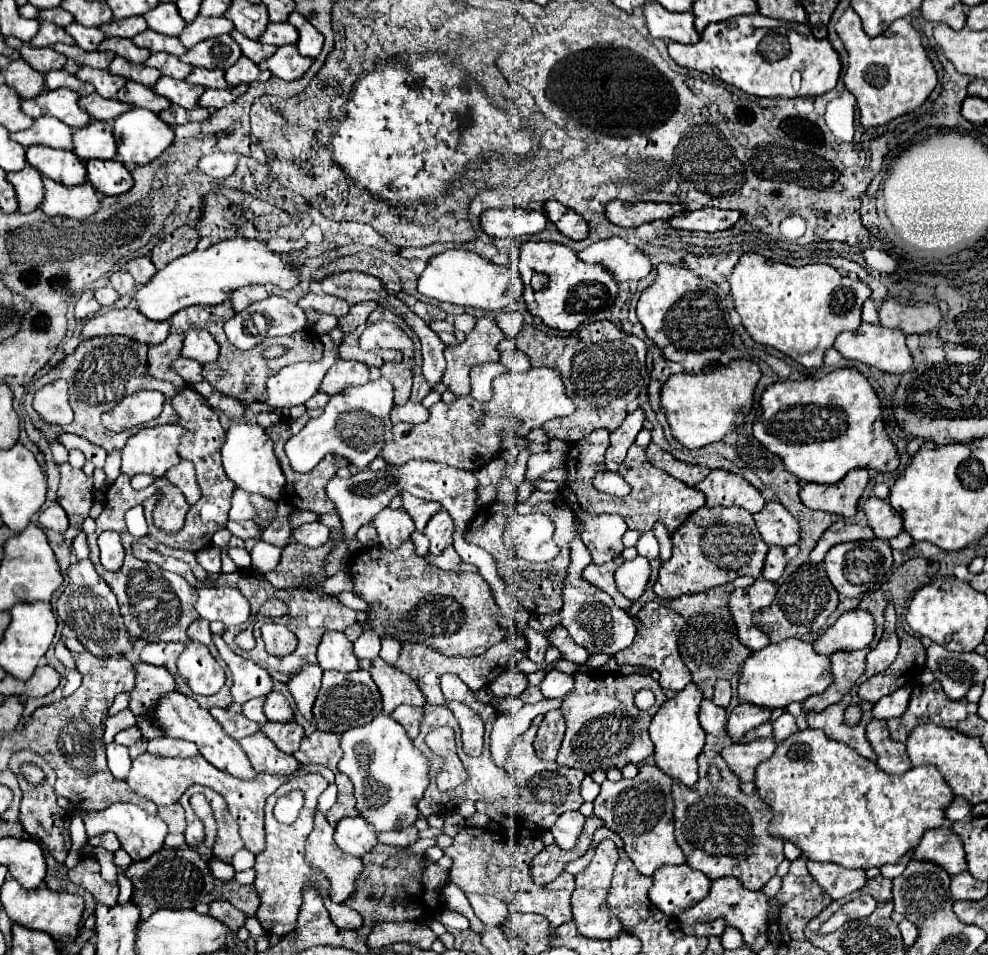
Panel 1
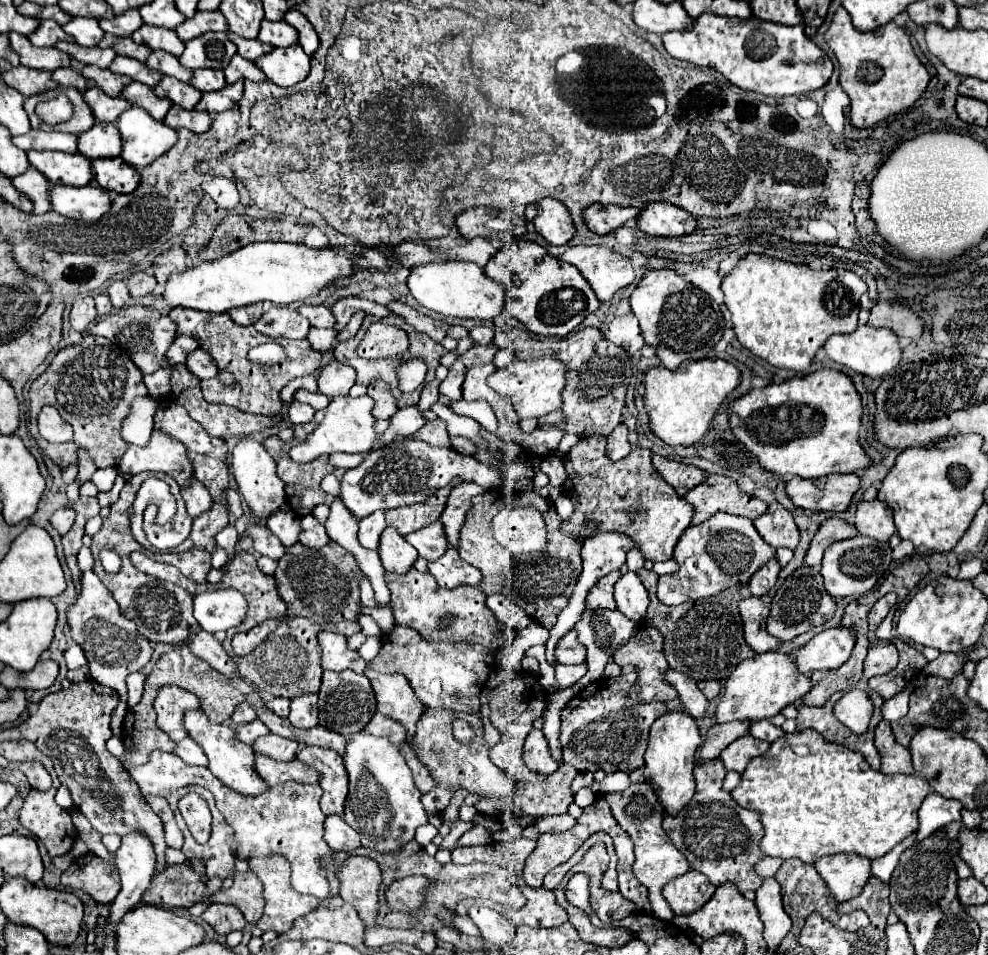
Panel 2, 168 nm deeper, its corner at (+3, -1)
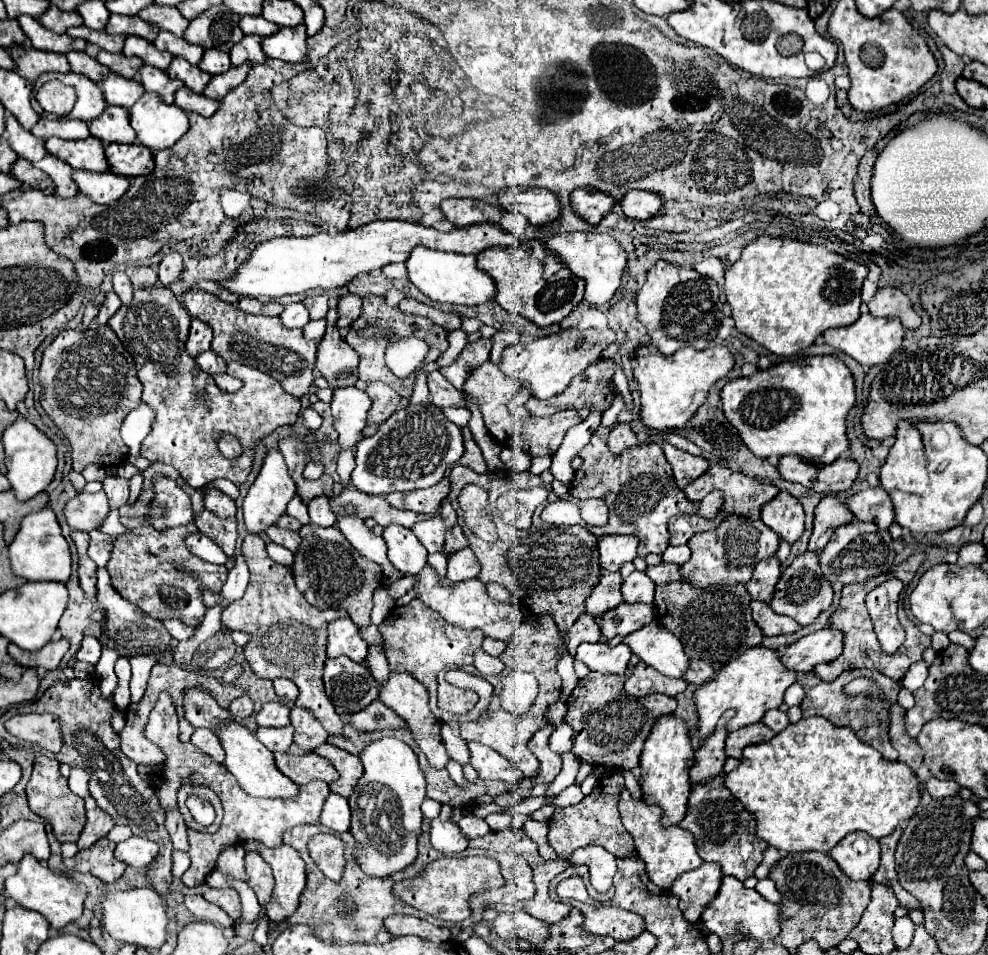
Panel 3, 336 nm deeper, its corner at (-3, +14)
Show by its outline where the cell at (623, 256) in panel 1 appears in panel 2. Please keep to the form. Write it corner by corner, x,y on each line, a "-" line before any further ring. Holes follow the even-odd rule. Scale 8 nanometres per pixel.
604,245
568,247
560,255
560,261
578,267
600,301
608,301
618,289
636,279
630,259
610,251

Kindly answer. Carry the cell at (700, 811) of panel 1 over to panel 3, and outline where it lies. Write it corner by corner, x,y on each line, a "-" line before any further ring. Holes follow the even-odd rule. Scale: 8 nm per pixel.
724,774
716,776
708,784
696,784
692,788
690,800
688,800
688,812
684,820
680,822
680,828
690,830
696,840
698,854
704,862
716,862
722,868
724,876
734,876
738,880
746,880
754,876
754,870
764,858
764,850
768,844
764,844
760,838
756,838
756,822
752,820
750,812
744,812
744,806
732,798
728,788
724,788

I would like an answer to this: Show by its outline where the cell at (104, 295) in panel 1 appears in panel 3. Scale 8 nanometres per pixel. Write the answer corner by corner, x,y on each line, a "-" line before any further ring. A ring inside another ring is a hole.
110,292
110,294
106,296
106,300
104,300
102,308
100,308
98,318
96,318
98,326
108,326
108,320
118,312
118,308
120,308
120,306
122,306
122,304
120,304
120,300
116,298
116,294
114,294
114,292

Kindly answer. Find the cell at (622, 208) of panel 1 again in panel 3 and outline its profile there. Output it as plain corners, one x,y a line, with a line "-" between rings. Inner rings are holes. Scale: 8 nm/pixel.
576,188
570,194
570,206
580,218
596,226
602,220
602,216
608,214
612,206
616,206
616,200
594,188

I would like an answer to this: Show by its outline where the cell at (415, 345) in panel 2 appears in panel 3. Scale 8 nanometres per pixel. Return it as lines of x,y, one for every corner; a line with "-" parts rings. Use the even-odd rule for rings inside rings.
364,296
364,306
362,306
362,314
358,316
358,320
352,322
350,332
346,336
346,342
358,352
360,356
360,366
358,366
358,374
360,380
364,382
384,382
388,384
392,390
396,390
400,394
400,398
408,400
412,396
414,390
414,382
416,382
416,372
412,376
408,376
406,380
396,378
384,364
384,350
390,342
394,342
396,338
406,338
406,336
416,336
420,340
424,340
428,344
428,358
438,358
446,348
448,348
448,332
436,324
432,324
428,318
422,316
404,316
398,308
392,308
384,302
382,296

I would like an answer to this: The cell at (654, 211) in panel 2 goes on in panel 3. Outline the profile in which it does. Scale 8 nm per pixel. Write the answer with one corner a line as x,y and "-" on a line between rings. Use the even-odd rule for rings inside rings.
632,190
626,192
620,200
622,214
632,220
646,220
662,210
662,200
654,192
644,192
644,190

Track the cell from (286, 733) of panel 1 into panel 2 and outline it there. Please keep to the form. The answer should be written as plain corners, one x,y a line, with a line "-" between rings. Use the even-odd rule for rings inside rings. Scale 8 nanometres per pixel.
268,733
268,735
262,735
258,737
252,747
256,751
262,751
264,755
270,755
272,759
278,759
278,761
292,761
296,757
296,751
298,751
298,741
294,739
286,739
286,737
280,737
280,735
274,735
274,733

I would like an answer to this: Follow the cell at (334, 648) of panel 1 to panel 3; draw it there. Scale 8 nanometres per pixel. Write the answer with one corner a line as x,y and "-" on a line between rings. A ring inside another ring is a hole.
338,618
328,624
326,656
348,656
354,662
362,662
368,654
366,642
358,634
358,626
350,618

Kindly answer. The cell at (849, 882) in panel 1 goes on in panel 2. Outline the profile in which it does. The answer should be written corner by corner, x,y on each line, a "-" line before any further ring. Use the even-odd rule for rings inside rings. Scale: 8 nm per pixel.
858,855
822,857
814,867
836,901
848,901
860,895
870,877
870,861

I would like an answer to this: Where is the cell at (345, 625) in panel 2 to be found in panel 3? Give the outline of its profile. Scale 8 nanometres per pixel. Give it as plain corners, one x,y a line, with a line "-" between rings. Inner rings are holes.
246,534
244,542
242,542
242,554
244,554
244,560
250,568
250,584
248,584
246,594
238,602
232,602
232,604
226,606
226,610
222,614
222,624
228,626
228,630
242,630
242,632
248,632
252,636
252,640
244,646
244,654
246,654
246,660
250,662
252,670
258,676
264,676
264,678
270,678
270,680
274,680
274,678
292,680
300,688
300,694
298,694
294,704
304,708
304,710
310,710
314,714
314,718
324,726
328,736
338,736
344,728
344,720
336,714
332,702
324,694
322,668
324,668
324,662
326,662
326,652
324,652
324,648
326,648
326,626
336,618
346,618
348,612
346,610
318,610
312,604
308,604
304,600
304,594
294,584
292,570
282,566
282,564
276,564
274,560
268,558
266,542
264,542
262,536

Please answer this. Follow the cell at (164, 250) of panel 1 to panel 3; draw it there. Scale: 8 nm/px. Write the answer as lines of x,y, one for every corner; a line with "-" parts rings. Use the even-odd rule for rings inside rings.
170,252
162,258
160,266
158,266
158,278
162,286
168,286
172,282
176,282
182,274
182,256
178,252

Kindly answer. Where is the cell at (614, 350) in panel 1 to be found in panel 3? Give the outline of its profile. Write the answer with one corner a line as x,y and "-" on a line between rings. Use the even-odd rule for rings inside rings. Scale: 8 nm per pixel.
598,360
592,368
586,368
584,374
574,376
568,388
548,400
530,398
526,408
532,416
550,416
566,408
582,408
584,404
590,410
606,410
612,404
612,392
608,390
608,382
612,380
616,364
612,360

